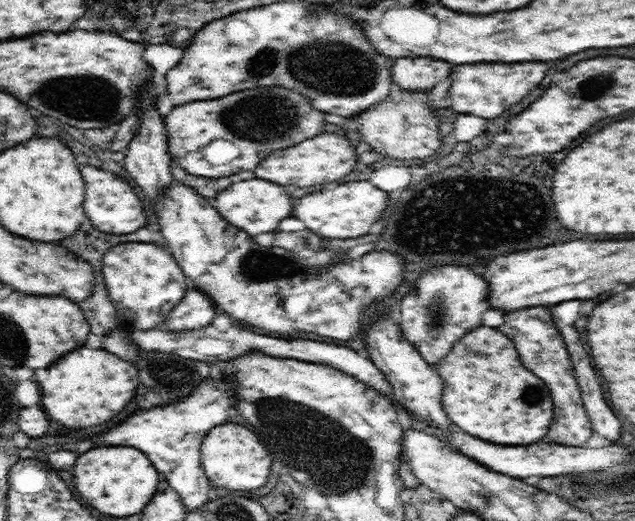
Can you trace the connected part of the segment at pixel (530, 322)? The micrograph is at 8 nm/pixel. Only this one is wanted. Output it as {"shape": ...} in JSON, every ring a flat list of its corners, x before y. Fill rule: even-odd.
{"shape":[[536,306,536,308,514,310,514,312,508,311,505,314,500,332,504,332,516,344,522,364,530,372,534,372,538,378,542,378,546,382,548,390,552,392,554,422,548,430,548,438,552,438,554,443,560,444,560,446,584,447,588,438,592,436,592,426,586,416,582,398,580,398,580,388,578,388,578,382,574,376,570,354,562,342,558,328,554,326,555,322,552,322,550,312,544,306]]}

